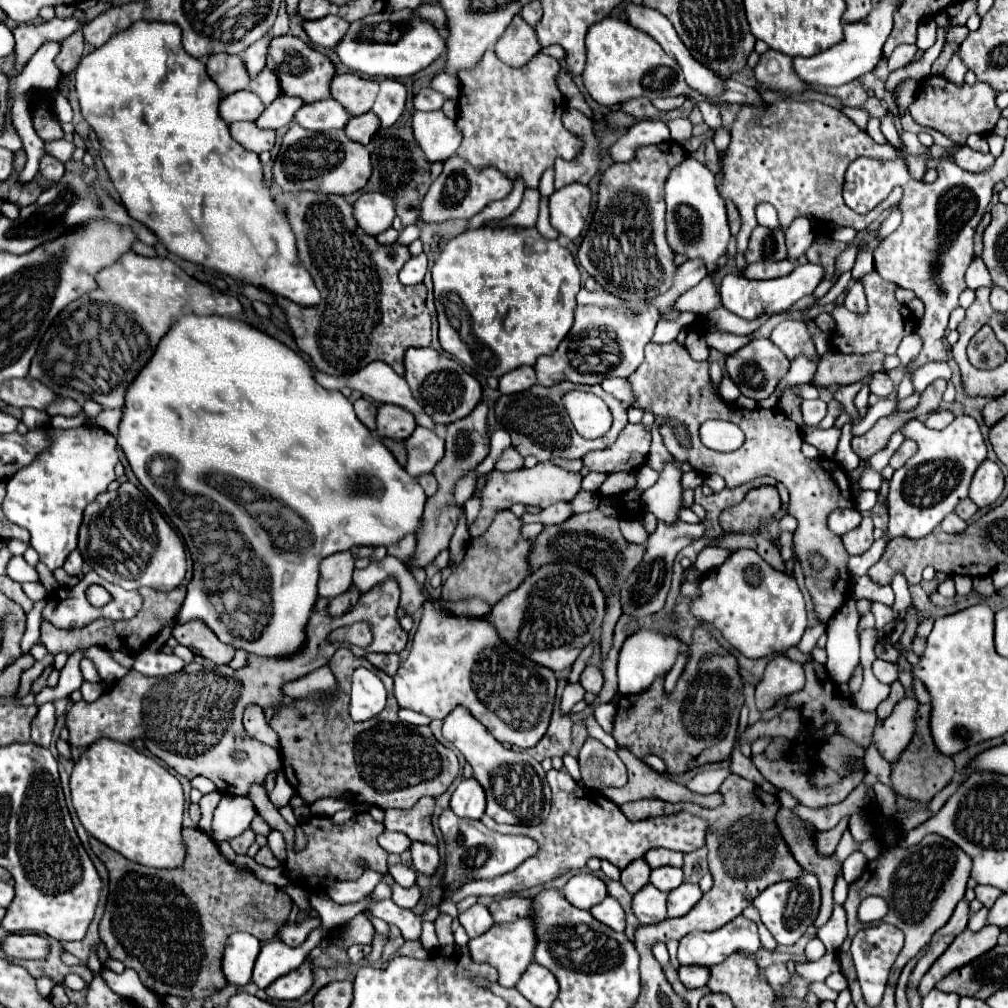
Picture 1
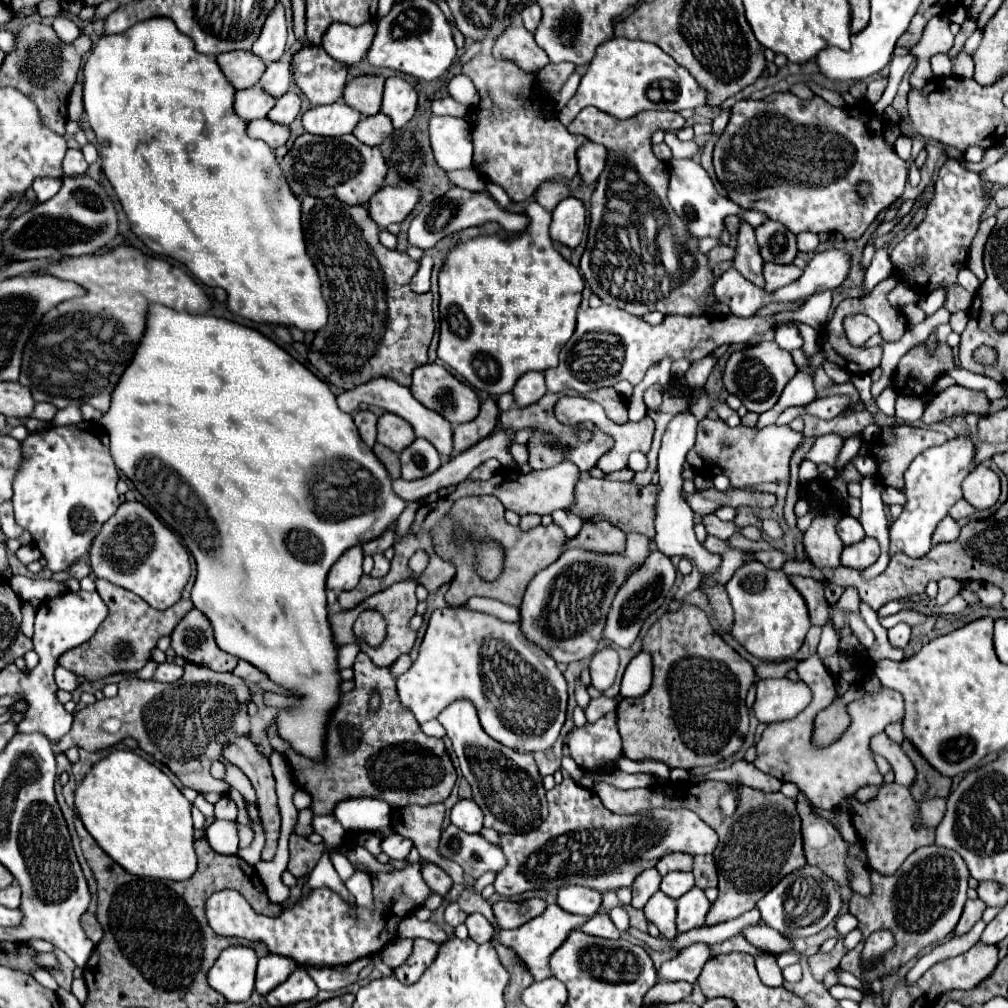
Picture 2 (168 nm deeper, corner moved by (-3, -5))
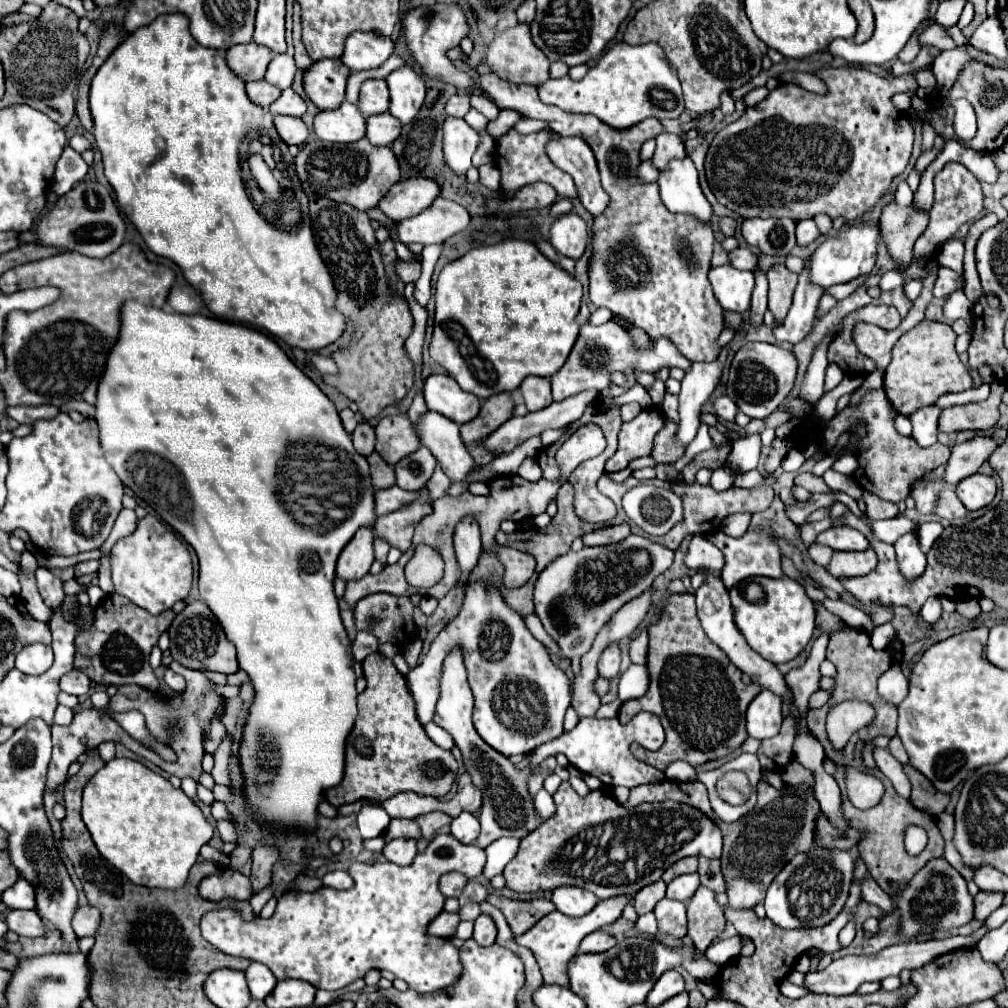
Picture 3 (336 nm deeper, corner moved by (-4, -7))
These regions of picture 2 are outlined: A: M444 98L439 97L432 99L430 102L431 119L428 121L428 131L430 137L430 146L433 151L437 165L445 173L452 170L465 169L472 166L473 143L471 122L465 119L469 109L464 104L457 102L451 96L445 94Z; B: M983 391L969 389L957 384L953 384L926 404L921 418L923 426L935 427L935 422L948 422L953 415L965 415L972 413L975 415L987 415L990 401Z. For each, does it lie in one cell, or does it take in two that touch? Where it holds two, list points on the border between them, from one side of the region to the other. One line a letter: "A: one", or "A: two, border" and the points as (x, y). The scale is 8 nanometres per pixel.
A: two, border (432, 115), (448, 115), (464, 117)
B: one

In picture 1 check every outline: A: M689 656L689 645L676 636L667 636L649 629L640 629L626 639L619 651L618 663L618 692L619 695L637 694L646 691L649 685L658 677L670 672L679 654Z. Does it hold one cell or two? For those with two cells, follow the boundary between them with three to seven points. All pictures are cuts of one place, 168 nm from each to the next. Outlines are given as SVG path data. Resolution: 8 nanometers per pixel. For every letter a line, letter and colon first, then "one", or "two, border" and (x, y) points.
A: one

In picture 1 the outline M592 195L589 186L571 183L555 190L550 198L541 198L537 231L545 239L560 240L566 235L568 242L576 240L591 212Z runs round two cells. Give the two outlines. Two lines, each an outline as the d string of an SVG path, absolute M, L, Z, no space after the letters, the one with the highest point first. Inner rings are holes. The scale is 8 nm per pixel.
M571 183L550 195L550 223L562 238L568 237L568 242L581 235L591 212L592 195L589 186L581 183Z
M541 198L539 201L539 215L536 229L542 237L550 240L560 240L561 233L558 233L550 223L549 198Z

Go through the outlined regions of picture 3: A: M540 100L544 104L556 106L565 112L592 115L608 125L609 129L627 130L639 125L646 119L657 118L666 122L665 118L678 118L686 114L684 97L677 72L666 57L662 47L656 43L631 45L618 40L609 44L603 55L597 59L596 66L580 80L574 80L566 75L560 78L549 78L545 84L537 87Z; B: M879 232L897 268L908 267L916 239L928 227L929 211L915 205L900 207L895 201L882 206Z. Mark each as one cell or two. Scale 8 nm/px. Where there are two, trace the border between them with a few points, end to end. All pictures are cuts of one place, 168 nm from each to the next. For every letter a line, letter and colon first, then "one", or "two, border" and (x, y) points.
A: one
B: one

